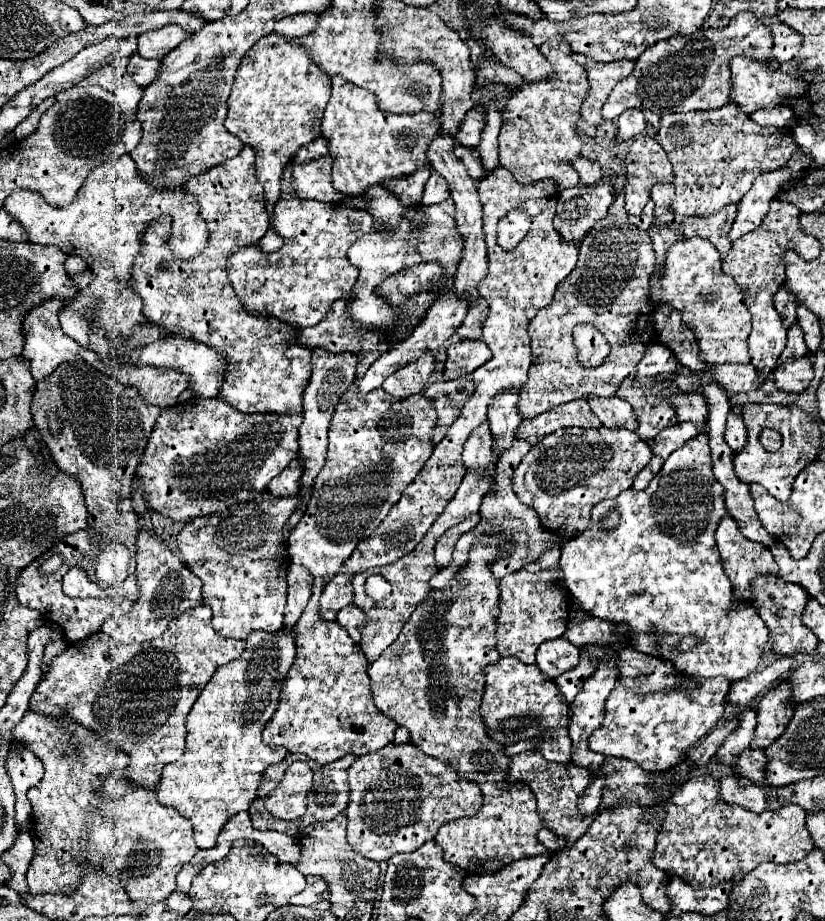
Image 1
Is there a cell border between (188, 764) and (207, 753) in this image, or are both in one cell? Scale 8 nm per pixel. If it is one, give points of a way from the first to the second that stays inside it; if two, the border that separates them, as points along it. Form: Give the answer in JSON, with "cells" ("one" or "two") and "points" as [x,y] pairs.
{"cells":"one","points":[[197,756]]}

